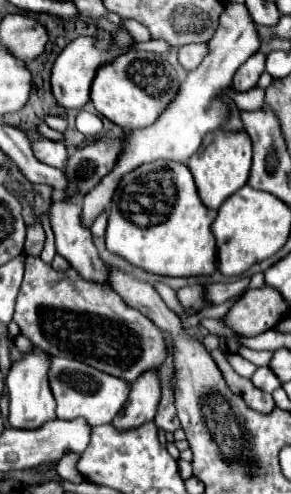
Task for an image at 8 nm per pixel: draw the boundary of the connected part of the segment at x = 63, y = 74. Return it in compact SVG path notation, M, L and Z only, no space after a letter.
M120 27L118 31L114 31L114 41L116 41L116 45L108 53L96 49L94 43L92 43L92 37L78 37L72 43L66 45L66 49L58 55L58 59L54 63L54 69L52 69L52 77L50 77L52 95L54 95L54 99L56 99L56 103L60 107L64 107L66 111L70 111L70 109L82 109L90 101L90 85L92 85L96 69L100 65L104 65L104 63L110 63L118 55L122 55L124 49L126 49L126 45L132 43L132 39L130 39L130 35L128 35L128 31L124 27Z

